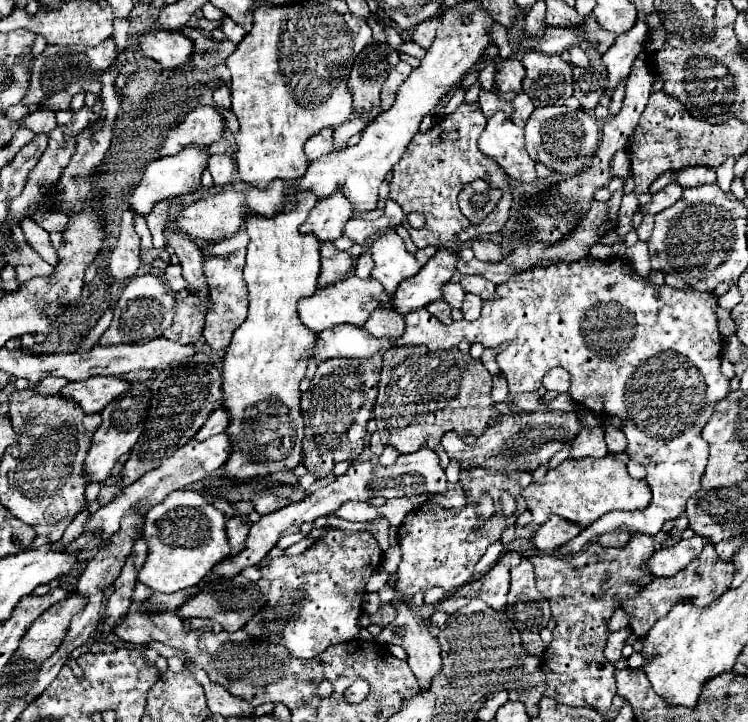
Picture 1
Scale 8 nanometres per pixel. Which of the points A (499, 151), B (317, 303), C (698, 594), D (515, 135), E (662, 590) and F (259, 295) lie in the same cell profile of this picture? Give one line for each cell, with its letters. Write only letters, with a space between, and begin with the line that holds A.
A D
B
C E
F

